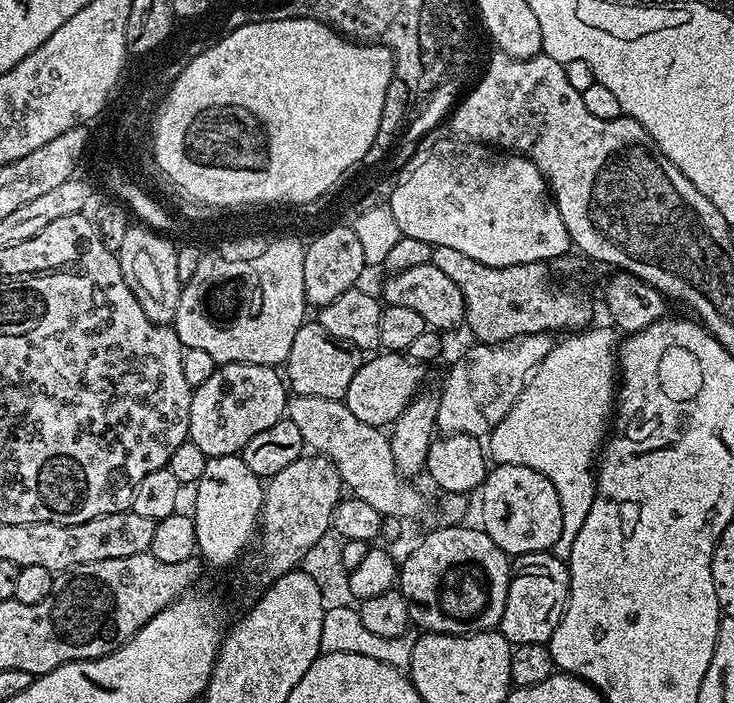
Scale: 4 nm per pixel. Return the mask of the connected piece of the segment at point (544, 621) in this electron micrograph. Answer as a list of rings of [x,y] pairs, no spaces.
[[[551,554],[517,556],[512,564],[512,577],[506,594],[506,610],[502,614],[498,630],[509,644],[548,644],[568,605],[568,566],[565,561]]]

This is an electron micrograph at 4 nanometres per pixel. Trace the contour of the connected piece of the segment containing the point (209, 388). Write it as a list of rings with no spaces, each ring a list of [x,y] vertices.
[[[222,364],[192,394],[188,439],[208,457],[243,453],[254,434],[285,419],[290,399],[286,380],[271,364]]]

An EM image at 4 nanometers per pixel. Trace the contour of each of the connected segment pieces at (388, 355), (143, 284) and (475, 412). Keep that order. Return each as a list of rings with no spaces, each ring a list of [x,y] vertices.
[[[381,351],[361,363],[358,374],[354,374],[343,399],[359,421],[383,429],[393,425],[406,410],[407,404],[417,397],[422,388],[420,383],[424,380],[424,372],[425,365],[409,360],[407,355]]]
[[[132,222],[128,225],[125,237],[122,238],[122,246],[118,253],[122,274],[126,278],[126,282],[132,287],[132,292],[138,298],[138,302],[154,323],[165,326],[171,325],[176,319],[176,307],[182,287],[182,282],[178,278],[177,247],[177,241],[172,241],[172,238],[169,238],[164,232],[149,228],[143,222]]]
[[[544,332],[520,336],[502,344],[475,343],[453,364],[442,392],[439,391],[437,429],[447,435],[466,433],[477,438],[487,437],[509,413],[528,377],[553,345],[553,337]]]

